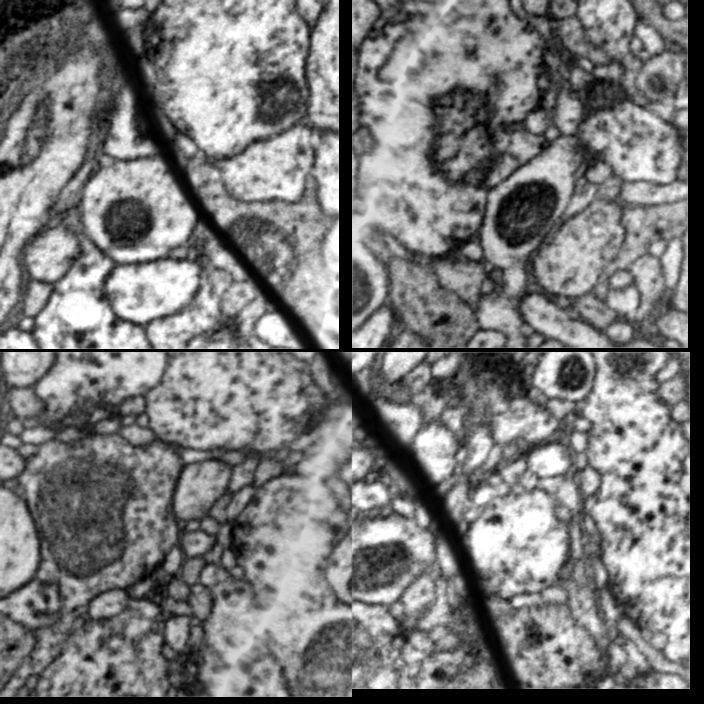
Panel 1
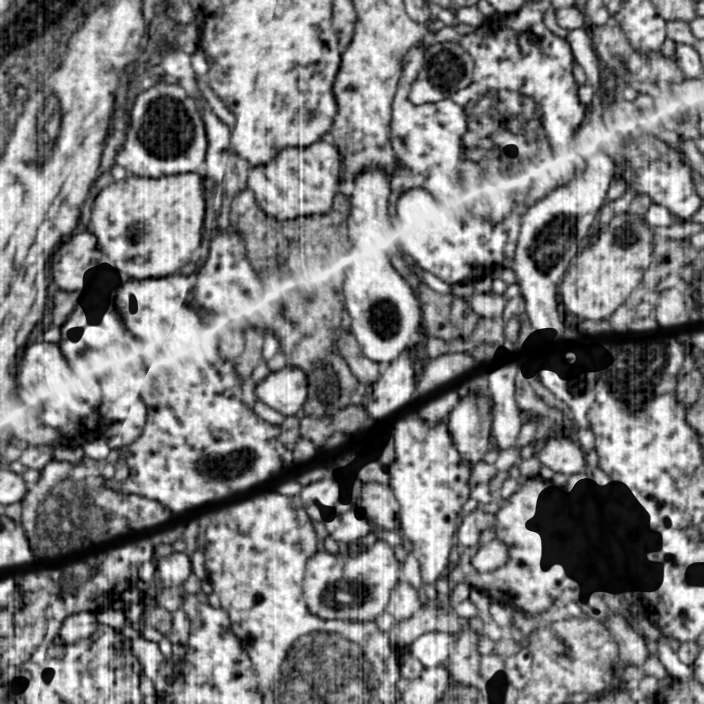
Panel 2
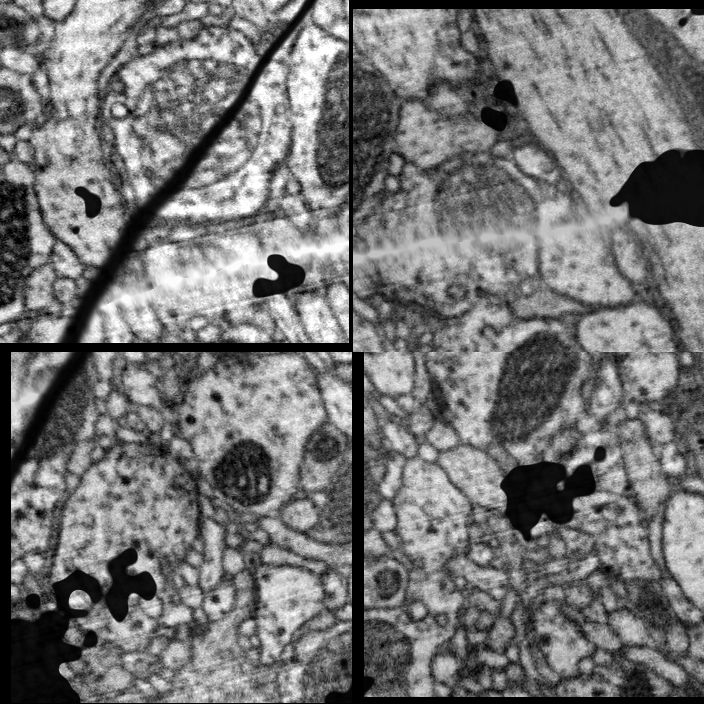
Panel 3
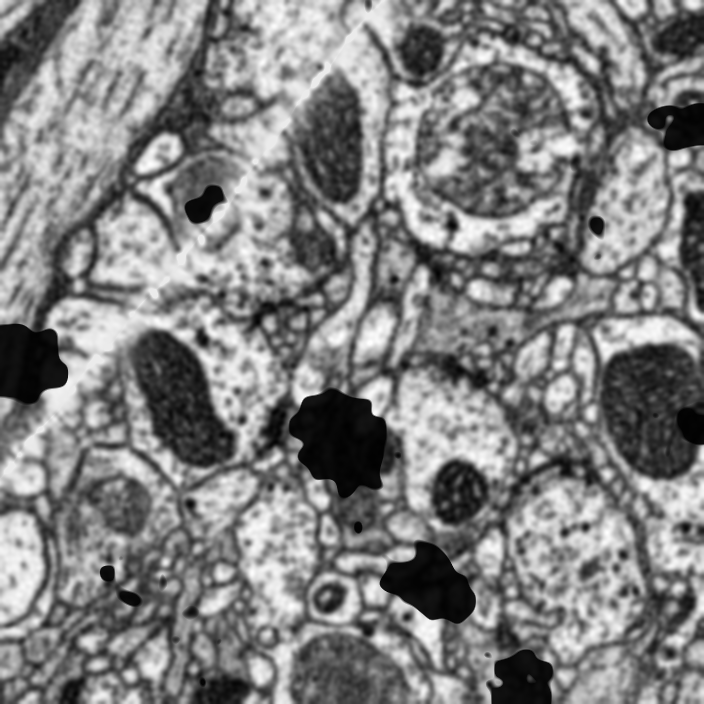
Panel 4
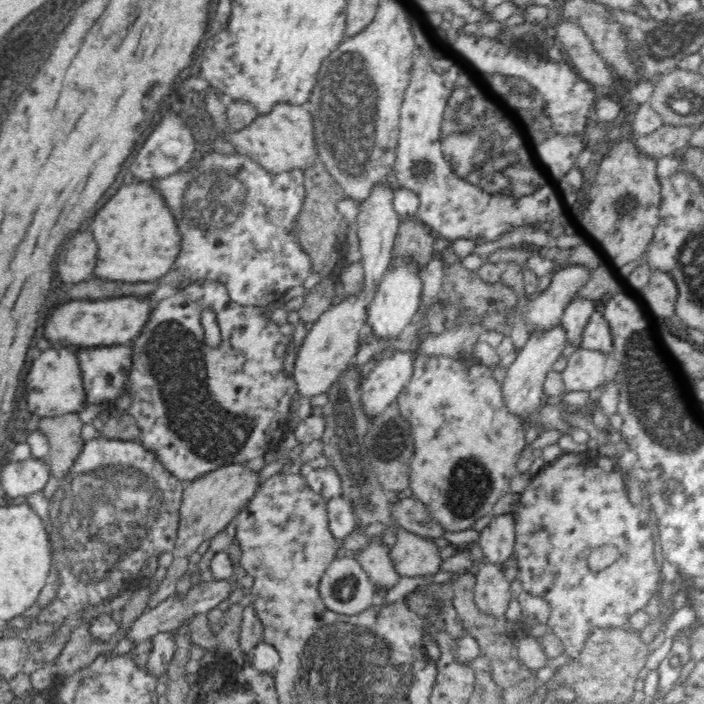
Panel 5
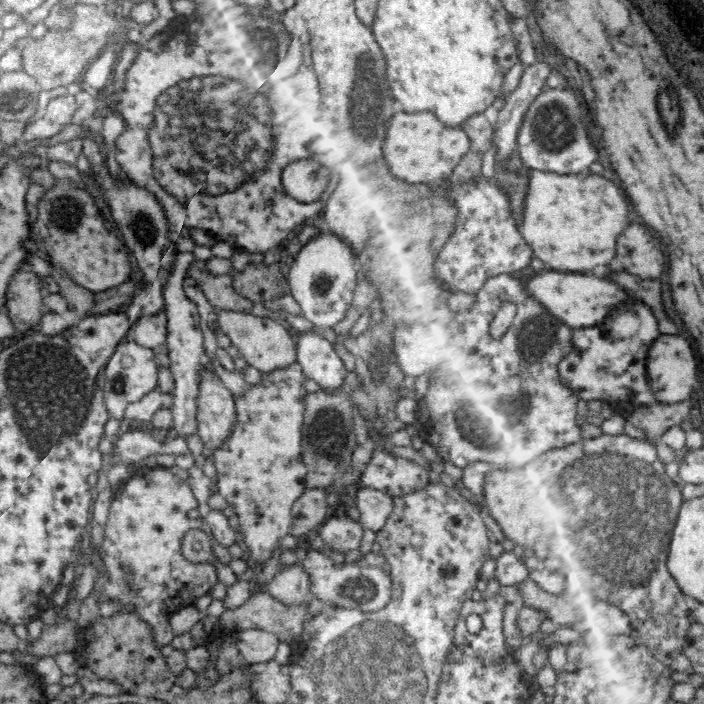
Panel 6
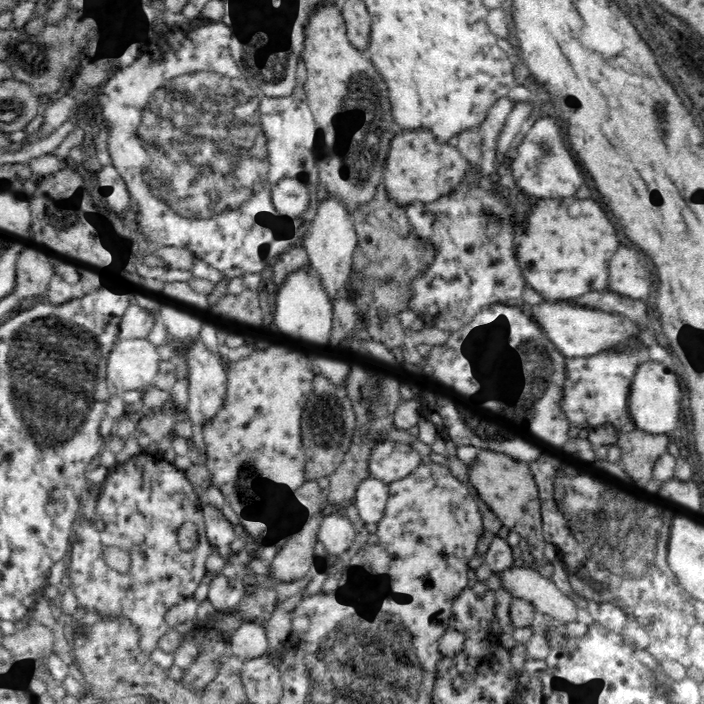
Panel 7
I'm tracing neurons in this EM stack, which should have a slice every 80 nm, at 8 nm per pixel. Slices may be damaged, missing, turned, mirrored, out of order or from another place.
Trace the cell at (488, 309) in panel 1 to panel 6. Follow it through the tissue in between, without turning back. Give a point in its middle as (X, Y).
(149, 331)

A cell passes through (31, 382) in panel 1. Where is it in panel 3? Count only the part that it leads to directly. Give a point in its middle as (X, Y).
(647, 373)

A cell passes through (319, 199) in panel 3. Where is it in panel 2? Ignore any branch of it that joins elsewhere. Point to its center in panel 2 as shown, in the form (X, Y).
(363, 92)

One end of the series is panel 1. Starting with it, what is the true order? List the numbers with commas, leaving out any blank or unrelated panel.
1, 2, 6, 7, 5, 4, 3

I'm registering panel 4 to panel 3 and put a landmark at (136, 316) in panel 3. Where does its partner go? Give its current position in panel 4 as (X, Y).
(544, 348)

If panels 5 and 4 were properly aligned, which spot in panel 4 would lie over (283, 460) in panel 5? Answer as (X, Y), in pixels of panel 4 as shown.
(276, 467)

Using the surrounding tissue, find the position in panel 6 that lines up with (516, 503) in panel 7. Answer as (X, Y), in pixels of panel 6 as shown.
(519, 518)

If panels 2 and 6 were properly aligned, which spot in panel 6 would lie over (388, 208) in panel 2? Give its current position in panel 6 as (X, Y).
(336, 180)

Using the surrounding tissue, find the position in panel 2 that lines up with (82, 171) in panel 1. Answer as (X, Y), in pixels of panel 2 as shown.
(91, 183)

